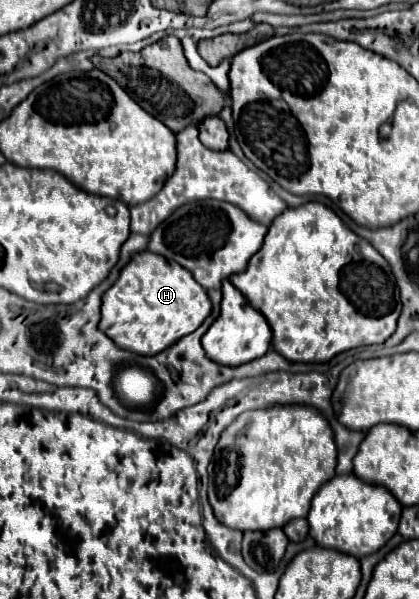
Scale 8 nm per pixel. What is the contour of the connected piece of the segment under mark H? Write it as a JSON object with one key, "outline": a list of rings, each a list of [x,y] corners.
{"outline":[[[141,251],[131,257],[115,285],[105,293],[99,329],[121,349],[137,355],[157,355],[193,333],[209,313],[211,301],[187,269],[151,251]]]}

